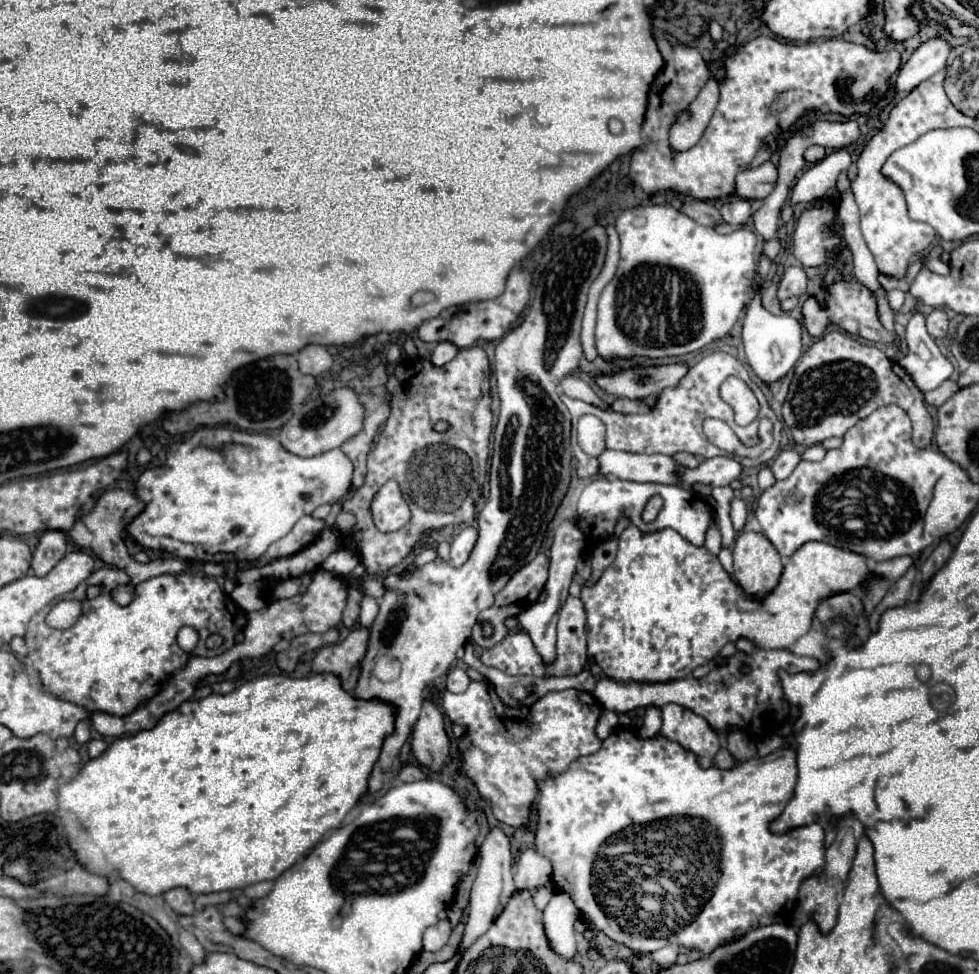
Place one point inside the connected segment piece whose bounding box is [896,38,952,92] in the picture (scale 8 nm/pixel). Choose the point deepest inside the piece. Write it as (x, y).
(931, 56)

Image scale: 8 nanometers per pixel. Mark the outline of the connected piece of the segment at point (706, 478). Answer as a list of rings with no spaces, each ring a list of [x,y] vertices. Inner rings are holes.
[[[716,456],[702,460],[696,468],[684,468],[684,472],[678,474],[680,484],[694,486],[694,484],[706,484],[706,486],[728,486],[730,482],[738,480],[742,474],[742,466],[728,456]]]

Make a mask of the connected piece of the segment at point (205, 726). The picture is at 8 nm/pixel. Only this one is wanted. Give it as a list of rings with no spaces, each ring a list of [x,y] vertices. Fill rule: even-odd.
[[[284,674],[254,678],[230,694],[210,694],[200,700],[186,700],[176,710],[166,712],[154,728],[140,730],[130,738],[114,740],[98,758],[88,760],[74,780],[58,786],[60,796],[54,816],[58,816],[62,823],[82,829],[82,837],[66,838],[66,842],[74,851],[78,863],[89,872],[108,879],[110,889],[105,895],[106,900],[113,899],[120,888],[118,882],[128,882],[138,892],[148,896],[158,896],[180,886],[188,888],[194,896],[246,888],[264,880],[276,880],[282,872],[296,864],[298,858],[314,848],[330,828],[336,828],[344,820],[368,788],[368,774],[372,772],[376,754],[380,754],[380,742],[384,742],[384,734],[388,734],[388,730],[392,730],[392,706],[384,706],[384,702],[356,702],[356,698],[342,690],[340,678],[334,674],[314,674],[300,680]]]

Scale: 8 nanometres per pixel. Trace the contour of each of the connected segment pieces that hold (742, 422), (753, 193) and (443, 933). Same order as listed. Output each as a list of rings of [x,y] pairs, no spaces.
[[[728,378],[720,388],[720,396],[734,408],[738,426],[748,426],[758,416],[758,400],[742,380]]]
[[[764,162],[758,168],[748,168],[736,176],[736,196],[748,200],[764,200],[776,186],[778,170],[772,162]]]
[[[440,920],[438,924],[430,926],[424,932],[424,950],[438,952],[448,942],[448,936],[450,936],[450,924],[448,920]]]

